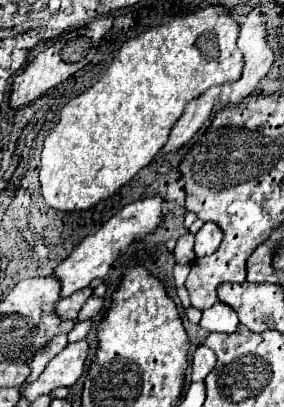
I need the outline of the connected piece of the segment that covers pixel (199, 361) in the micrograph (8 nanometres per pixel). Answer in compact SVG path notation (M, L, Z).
M206 345L198 347L194 357L192 357L192 381L204 381L206 375L212 371L214 367L214 351L208 349Z

